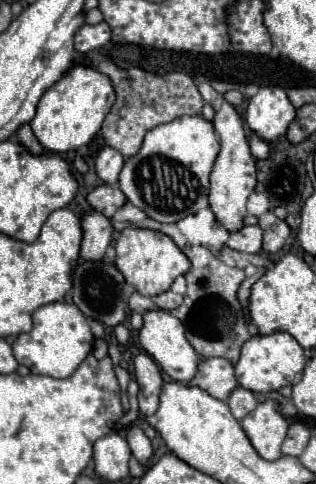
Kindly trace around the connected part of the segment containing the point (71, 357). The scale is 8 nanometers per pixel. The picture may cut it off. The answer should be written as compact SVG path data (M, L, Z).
M52 302L40 306L34 314L34 328L28 334L20 334L12 344L14 356L20 364L28 366L32 374L44 374L52 378L68 378L80 362L92 352L94 336L82 312L74 304L66 302Z

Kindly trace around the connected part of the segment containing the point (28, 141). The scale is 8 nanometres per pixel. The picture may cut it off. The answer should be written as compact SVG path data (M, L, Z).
M24 124L24 126L18 130L18 142L20 142L22 146L26 146L32 154L42 154L42 152L44 152L44 148L42 148L42 144L36 140L30 124Z

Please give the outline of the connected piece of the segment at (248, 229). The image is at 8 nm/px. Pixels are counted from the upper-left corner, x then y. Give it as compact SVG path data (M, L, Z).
M244 226L240 232L230 234L226 246L238 252L260 254L262 252L262 232L258 226Z

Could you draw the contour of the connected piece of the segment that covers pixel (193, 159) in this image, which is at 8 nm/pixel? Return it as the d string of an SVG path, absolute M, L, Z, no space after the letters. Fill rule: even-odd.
M180 116L146 132L138 154L124 162L118 186L134 206L158 222L176 222L208 206L208 176L220 152L212 122L196 116Z

